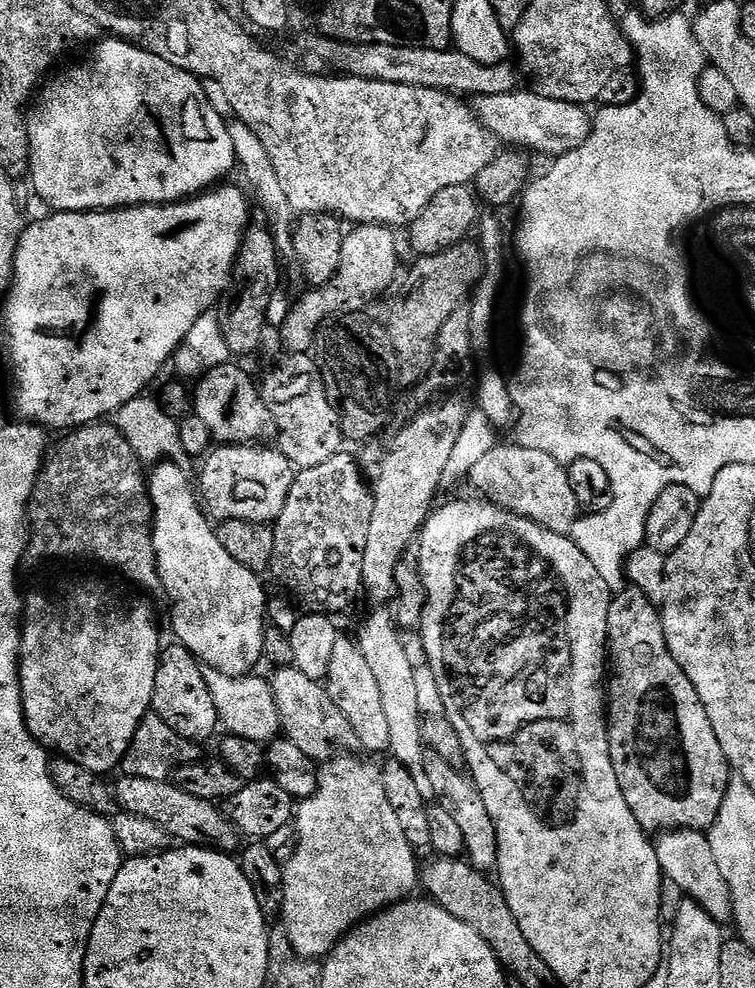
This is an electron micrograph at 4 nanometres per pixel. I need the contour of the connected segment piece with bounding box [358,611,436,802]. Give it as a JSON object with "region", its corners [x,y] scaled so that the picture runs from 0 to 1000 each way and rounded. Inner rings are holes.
{"region":[[[518,618],[495,620],[483,630],[477,644],[474,643],[474,651],[478,662],[485,666],[491,680],[495,681],[495,686],[501,686],[501,694],[506,698],[506,716],[511,718],[511,727],[517,738],[517,755],[514,756],[514,761],[518,768],[532,771],[532,775],[538,775],[538,779],[543,779],[543,784],[548,786],[548,791],[554,795],[554,801],[559,804],[562,811],[571,811],[577,806],[577,801],[575,800],[575,796],[570,796],[570,787],[564,787],[564,771],[562,770],[564,758],[559,751],[559,739],[556,738],[559,724],[554,717],[552,695],[550,694],[551,676],[543,674],[543,666],[538,666],[532,640],[525,634],[521,620]]]}

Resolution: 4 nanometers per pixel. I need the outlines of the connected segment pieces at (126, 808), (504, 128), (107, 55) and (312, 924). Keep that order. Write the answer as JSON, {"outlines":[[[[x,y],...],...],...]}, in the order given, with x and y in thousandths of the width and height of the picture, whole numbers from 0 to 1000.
{"outlines":[[[[160,784],[158,788],[159,790],[151,794],[154,816],[158,821],[199,828],[199,832],[208,834],[224,847],[233,849],[234,846],[238,849],[234,851],[244,856],[285,858],[287,862],[303,864],[311,863],[319,857],[319,843],[314,842],[306,830],[282,811],[257,808],[257,804],[236,800],[236,796],[223,789],[200,789],[167,784]]],[[[709,91],[698,92],[629,98],[628,112],[641,131],[650,134],[658,143],[668,145],[669,142],[673,145],[669,147],[682,148],[701,155],[717,154],[727,160],[748,158],[755,152],[766,152],[766,148],[771,148],[771,144],[776,144],[784,134],[785,118],[777,117],[774,114],[777,112],[770,106],[730,101],[714,97]]],[[[158,38],[138,39],[143,40],[135,41],[134,39],[121,50],[123,53],[118,55],[117,61],[87,70],[81,77],[70,76],[52,90],[53,105],[44,107],[42,114],[36,114],[37,169],[49,196],[65,206],[65,212],[77,215],[136,215],[151,211],[183,211],[188,206],[213,209],[236,206],[241,202],[262,198],[268,194],[277,193],[282,188],[290,187],[301,179],[297,177],[306,170],[314,169],[313,157],[310,156],[310,144],[305,144],[302,126],[291,118],[290,111],[275,102],[275,97],[270,94],[272,86],[246,71],[236,67],[225,67],[220,59],[209,59],[209,55],[199,55],[179,43]]],[[[445,763],[423,774],[417,804],[396,811],[391,819],[389,845],[389,868],[375,876],[374,938],[389,962],[405,972],[419,974],[433,969],[472,936],[519,915],[542,910],[550,904],[546,902],[554,899],[554,863],[546,859],[543,852],[538,852],[527,824],[522,816],[517,816],[517,808],[511,808],[503,777],[487,769],[475,769],[472,763]]]]}

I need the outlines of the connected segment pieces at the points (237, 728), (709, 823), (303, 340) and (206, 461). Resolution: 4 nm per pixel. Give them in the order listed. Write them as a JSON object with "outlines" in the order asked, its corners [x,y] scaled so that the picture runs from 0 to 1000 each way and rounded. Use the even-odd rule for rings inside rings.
{"outlines":[[[[270,676],[273,694],[289,719],[290,736],[298,742],[315,747],[331,747],[331,751],[354,754],[372,744],[374,738],[368,727],[368,713],[363,711],[363,698],[359,691],[351,685],[348,688],[339,683],[301,684],[282,676]]],[[[828,593],[811,604],[811,612],[805,618],[805,654],[804,663],[808,665],[808,687],[803,692],[803,728],[805,730],[805,758],[808,759],[808,771],[813,775],[813,783],[819,787],[819,796],[824,796],[824,808],[829,808],[829,816],[834,816],[834,824],[845,828],[845,836],[850,836],[860,844],[875,844],[890,842],[895,839],[911,839],[936,843],[946,836],[951,828],[951,820],[956,820],[956,812],[964,803],[964,790],[967,788],[967,774],[962,763],[956,759],[956,751],[951,751],[951,743],[946,743],[946,735],[935,723],[935,715],[925,706],[925,698],[909,686],[903,674],[893,670],[887,658],[882,654],[882,642],[879,641],[879,629],[873,614],[850,601],[850,597],[836,593]]],[[[479,227],[465,233],[468,235],[462,234],[453,245],[450,268],[444,279],[434,286],[408,294],[413,296],[405,297],[397,305],[392,304],[376,328],[368,332],[383,357],[407,357],[430,328],[448,320],[491,313],[491,308],[523,285],[525,270],[530,267],[530,259],[525,256],[526,236],[506,227]]],[[[299,449],[282,452],[269,463],[262,502],[282,527],[335,526],[348,530],[364,527],[374,512],[379,512],[392,478],[387,469],[364,452],[350,452],[355,451]]]]}

